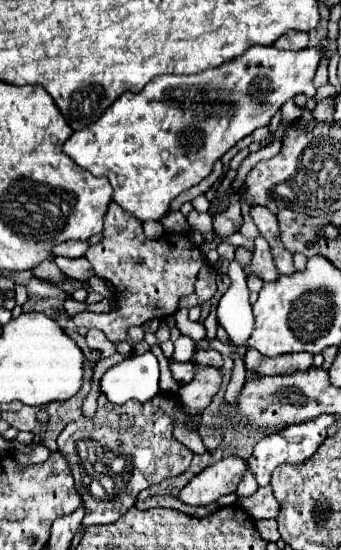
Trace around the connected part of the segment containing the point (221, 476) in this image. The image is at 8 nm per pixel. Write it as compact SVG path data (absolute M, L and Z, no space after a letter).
M225 457L199 475L195 475L177 495L179 501L185 505L205 507L215 503L219 497L227 493L235 493L239 479L243 477L243 471L247 469L247 463L241 457Z

